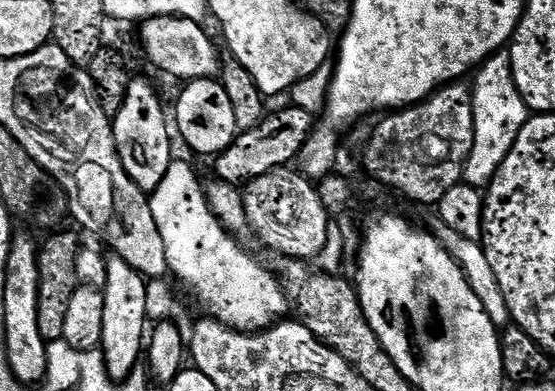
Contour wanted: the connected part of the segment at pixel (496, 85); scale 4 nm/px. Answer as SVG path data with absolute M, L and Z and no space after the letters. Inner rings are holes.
M502 49L496 55L489 56L476 68L471 86L475 109L475 137L471 153L465 162L463 179L473 188L485 189L495 177L495 173L499 173L499 165L503 165L507 153L511 153L523 125L531 117L531 112L515 85L508 50Z

